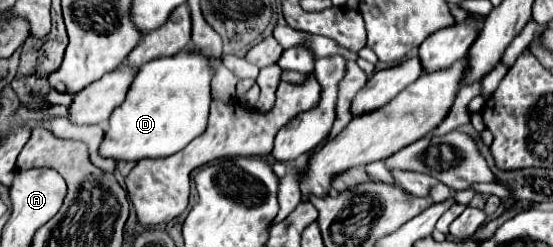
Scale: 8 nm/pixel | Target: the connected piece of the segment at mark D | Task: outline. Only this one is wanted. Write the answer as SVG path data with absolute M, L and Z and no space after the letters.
M185 49L185 51L179 51L179 55L157 57L145 63L129 87L127 99L123 101L123 105L119 105L113 111L107 133L105 133L105 141L101 143L99 153L115 161L139 161L145 157L167 157L167 155L181 151L187 143L199 137L207 127L209 105L211 105L211 77L215 73L211 65L211 57L213 55L205 51Z

